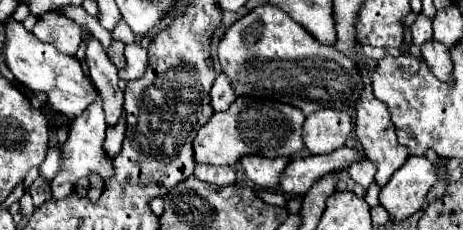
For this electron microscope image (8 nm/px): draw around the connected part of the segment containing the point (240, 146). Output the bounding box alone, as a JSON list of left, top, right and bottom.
[193,97,305,165]

